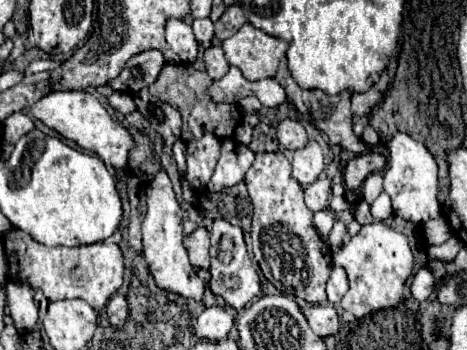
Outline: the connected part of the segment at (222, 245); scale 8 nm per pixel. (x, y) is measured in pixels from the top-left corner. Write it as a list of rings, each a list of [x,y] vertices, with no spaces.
[[[218,218],[212,222],[210,228],[210,236],[212,236],[212,248],[210,248],[210,290],[216,296],[222,296],[226,300],[228,306],[232,306],[234,310],[242,310],[252,298],[260,296],[260,278],[250,262],[250,256],[246,252],[246,244],[244,244],[244,236],[242,236],[242,228],[240,226],[232,226],[230,222]]]

